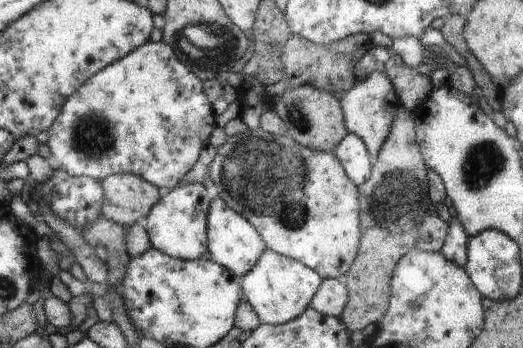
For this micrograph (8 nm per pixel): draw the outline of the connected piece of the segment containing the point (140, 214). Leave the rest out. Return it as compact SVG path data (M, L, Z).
M137 174L111 175L103 184L107 192L105 217L123 226L145 222L162 199L159 187Z

